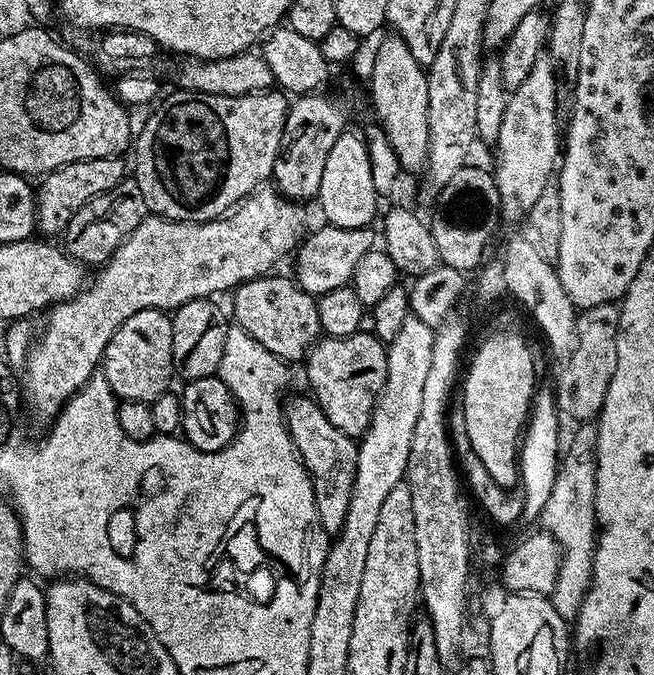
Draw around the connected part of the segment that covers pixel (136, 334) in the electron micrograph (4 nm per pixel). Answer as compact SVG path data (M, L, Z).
M147 308L122 322L114 330L108 345L104 347L102 375L110 390L121 401L143 400L151 402L169 391L172 371L172 317L167 311Z

